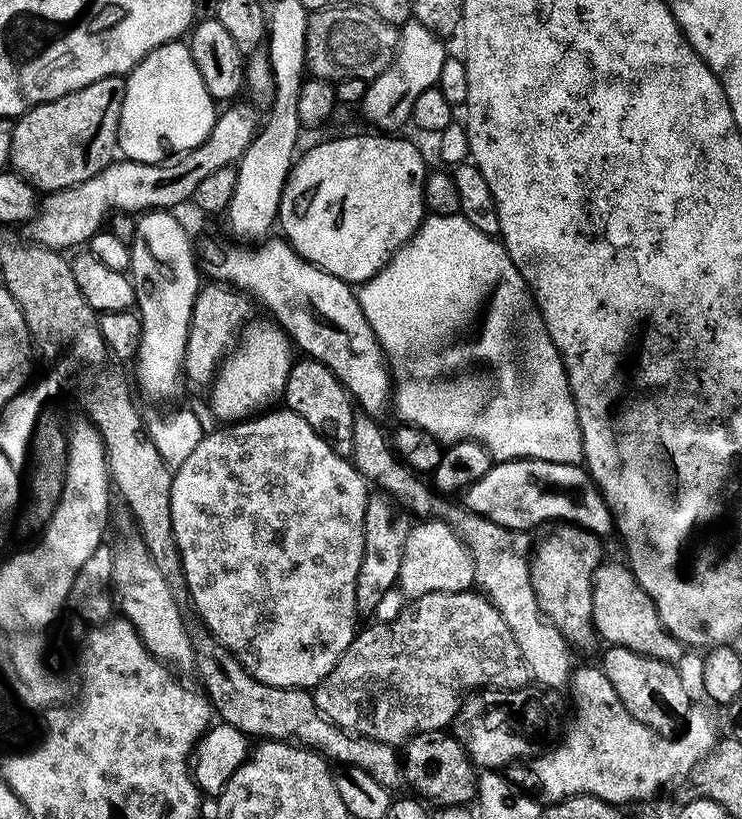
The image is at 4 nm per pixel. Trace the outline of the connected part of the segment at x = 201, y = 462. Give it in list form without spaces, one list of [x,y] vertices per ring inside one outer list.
[[[268,410],[249,419],[229,423],[227,426],[216,426],[220,428],[214,429],[213,432],[212,429],[205,431],[202,442],[198,442],[197,448],[186,457],[186,462],[175,465],[172,473],[172,485],[170,486],[170,522],[172,523],[172,537],[176,539],[176,549],[180,551],[180,564],[184,569],[184,581],[190,593],[191,603],[193,605],[196,603],[195,613],[204,621],[208,631],[244,665],[244,669],[258,682],[268,686],[278,686],[279,688],[312,690],[315,689],[317,684],[321,684],[326,678],[326,674],[330,674],[330,670],[334,670],[338,658],[346,650],[346,646],[350,646],[350,642],[358,631],[356,583],[358,582],[358,570],[362,566],[362,554],[364,553],[364,519],[366,518],[366,502],[370,495],[370,488],[351,459],[334,454],[334,450],[330,450],[330,446],[326,446],[326,442],[322,442],[322,438],[318,438],[318,434],[314,434],[314,430],[310,430],[310,422],[306,422],[306,418],[298,418],[298,414],[287,410],[276,411]]]

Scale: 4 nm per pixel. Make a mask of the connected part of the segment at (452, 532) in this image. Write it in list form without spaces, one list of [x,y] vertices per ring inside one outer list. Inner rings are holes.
[[[434,519],[413,523],[410,534],[406,534],[406,546],[402,546],[399,591],[415,598],[435,592],[467,592],[475,583],[472,553],[451,524]]]

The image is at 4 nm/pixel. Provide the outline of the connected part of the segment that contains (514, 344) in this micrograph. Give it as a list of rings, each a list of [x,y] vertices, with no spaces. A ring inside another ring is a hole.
[[[425,215],[418,231],[412,235],[408,243],[396,251],[392,259],[388,261],[388,265],[378,274],[374,274],[374,278],[365,280],[359,285],[358,295],[362,314],[366,314],[366,322],[370,322],[384,351],[384,359],[388,361],[390,375],[394,381],[394,412],[396,408],[397,414],[401,416],[399,419],[403,423],[434,433],[437,440],[448,446],[458,444],[461,440],[472,440],[476,444],[481,444],[496,462],[549,460],[579,465],[583,461],[584,439],[580,433],[576,403],[572,401],[572,392],[568,389],[568,375],[564,371],[560,352],[554,346],[542,322],[542,314],[529,296],[522,274],[518,274],[510,254],[497,237],[482,234],[478,226],[470,226],[465,216]]]

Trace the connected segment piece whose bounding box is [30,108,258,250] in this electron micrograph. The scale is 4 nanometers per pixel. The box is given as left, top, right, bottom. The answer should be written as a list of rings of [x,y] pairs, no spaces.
[[[228,108],[225,112],[223,109],[217,115],[210,134],[189,152],[158,164],[143,164],[127,158],[107,164],[86,182],[47,193],[31,221],[31,239],[42,248],[75,249],[77,246],[87,245],[93,234],[101,231],[103,224],[100,223],[119,208],[124,212],[143,214],[149,210],[176,210],[179,204],[187,205],[194,190],[198,190],[198,185],[209,174],[214,174],[214,170],[231,168],[239,161],[257,131],[258,120],[256,124],[255,118],[246,109]]]

